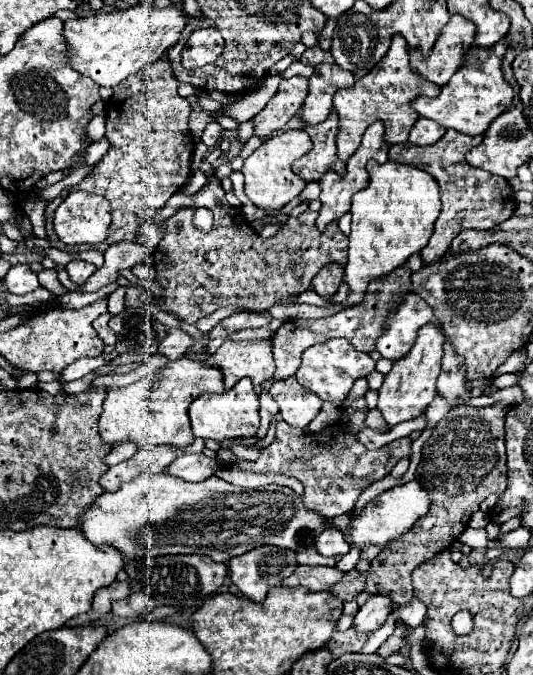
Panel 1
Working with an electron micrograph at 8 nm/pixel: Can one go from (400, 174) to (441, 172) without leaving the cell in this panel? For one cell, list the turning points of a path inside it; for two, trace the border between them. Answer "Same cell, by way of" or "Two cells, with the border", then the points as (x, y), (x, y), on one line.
Two cells, with the border (388, 160), (418, 167), (429, 173), (438, 183), (442, 207), (441, 214), (437, 217), (434, 227)

